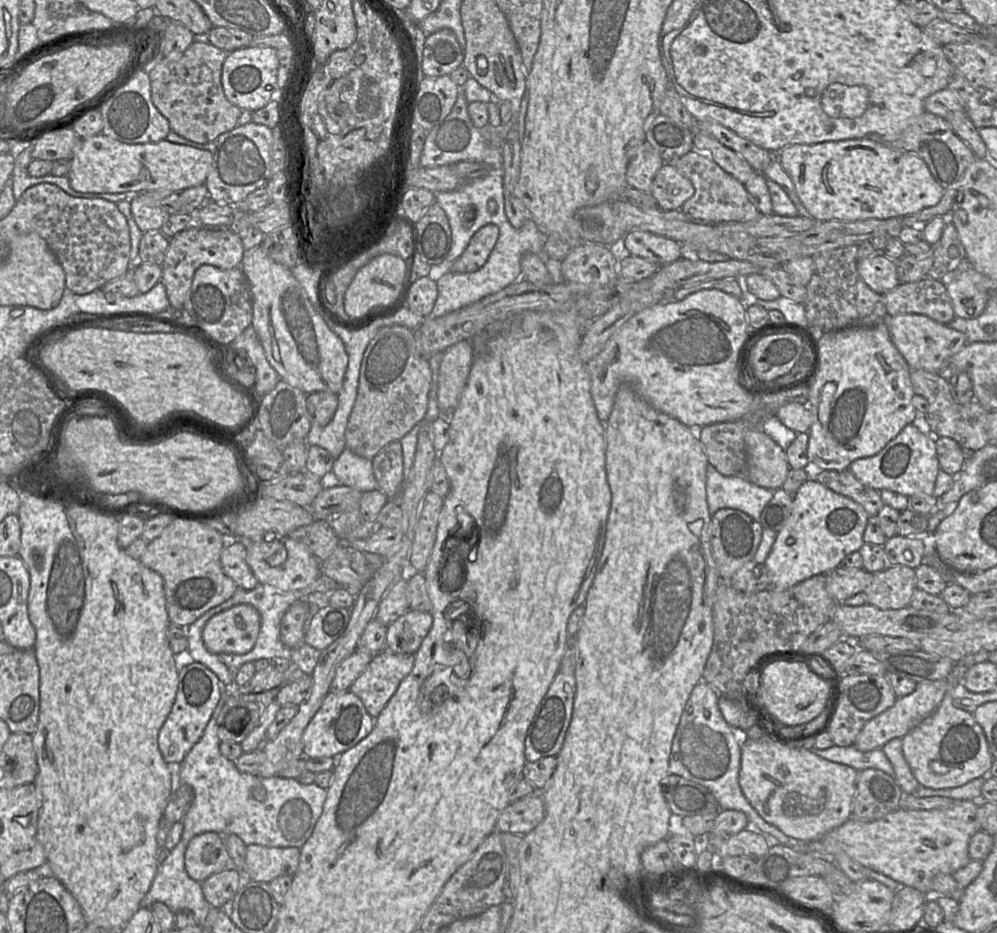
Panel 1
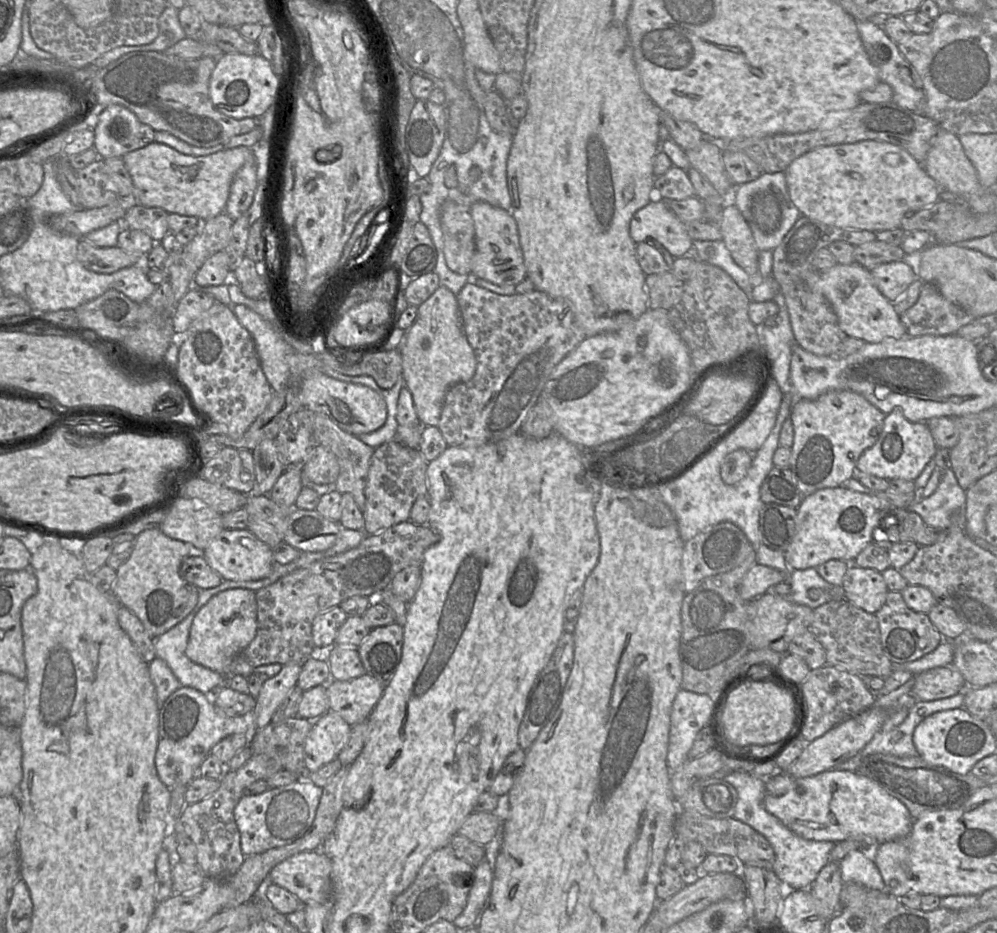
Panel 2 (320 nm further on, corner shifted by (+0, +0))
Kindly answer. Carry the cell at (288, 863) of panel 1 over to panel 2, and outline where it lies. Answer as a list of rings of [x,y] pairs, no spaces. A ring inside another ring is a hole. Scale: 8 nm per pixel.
[[[321,849],[304,851],[273,867],[268,882],[287,889],[302,905],[323,903],[331,895],[331,871],[331,860]]]

